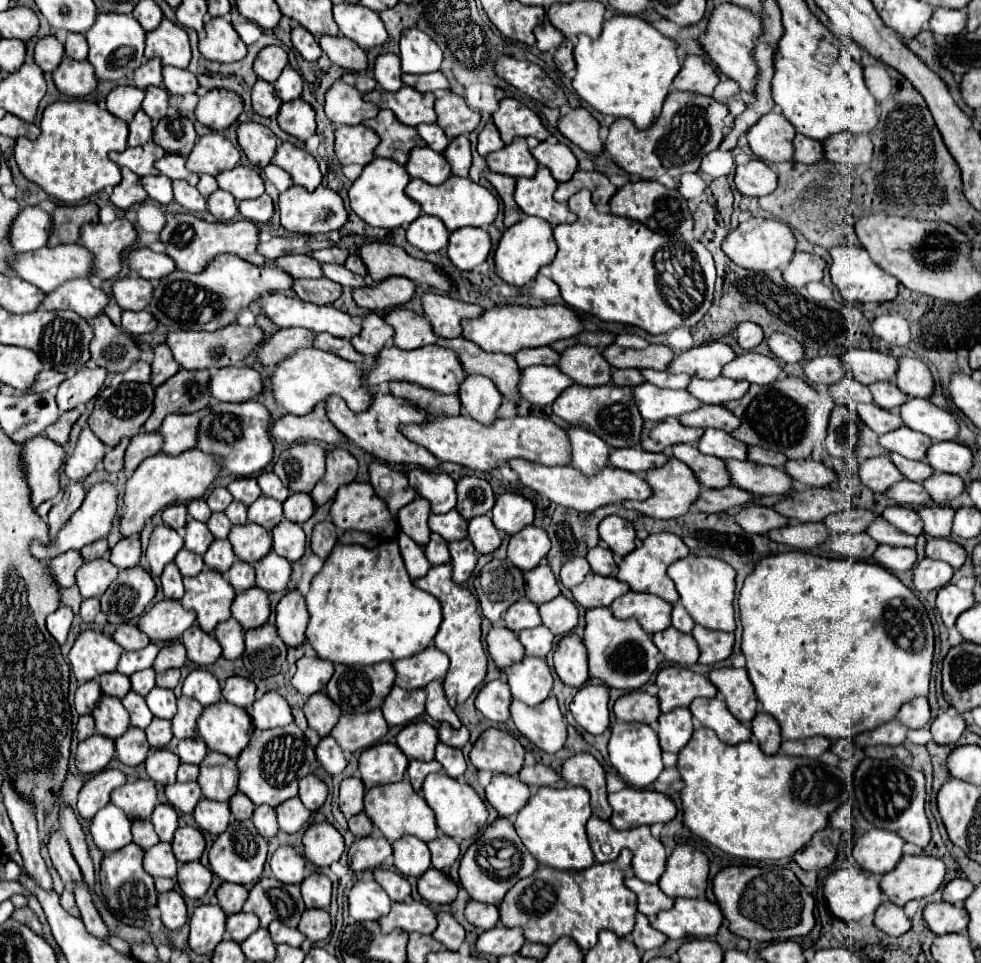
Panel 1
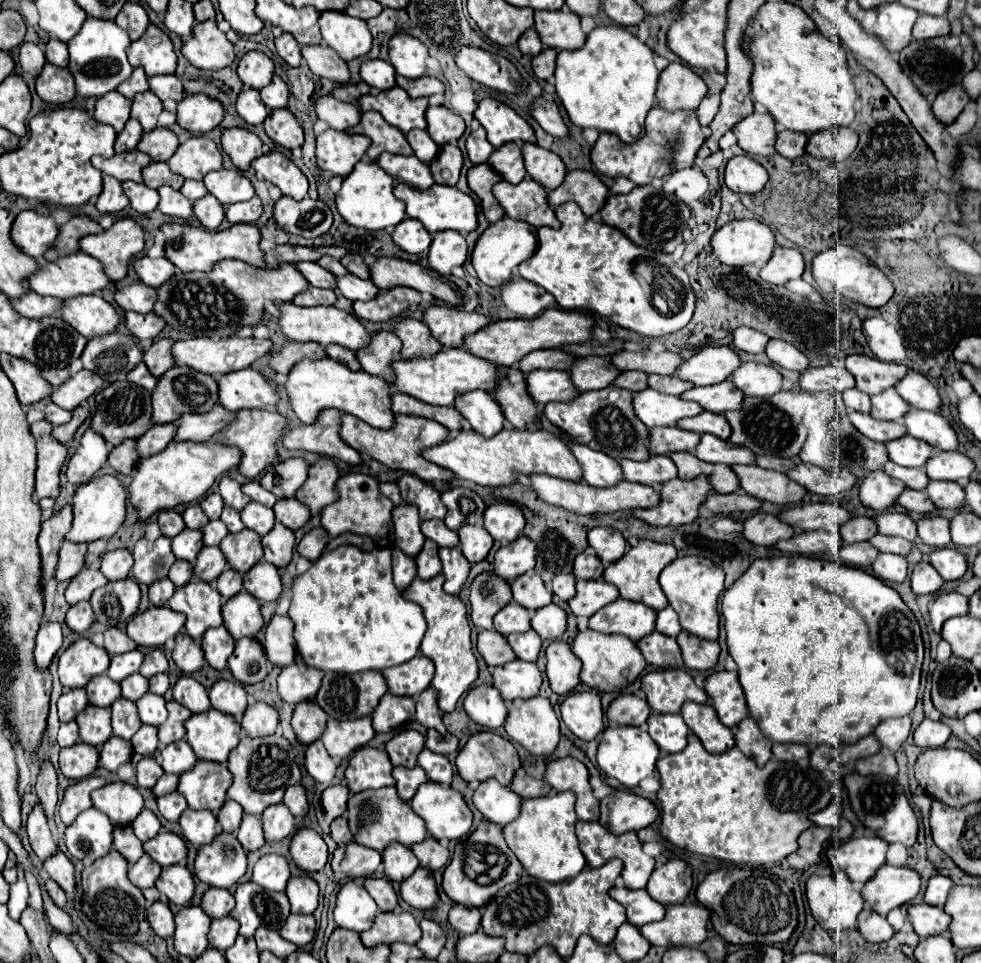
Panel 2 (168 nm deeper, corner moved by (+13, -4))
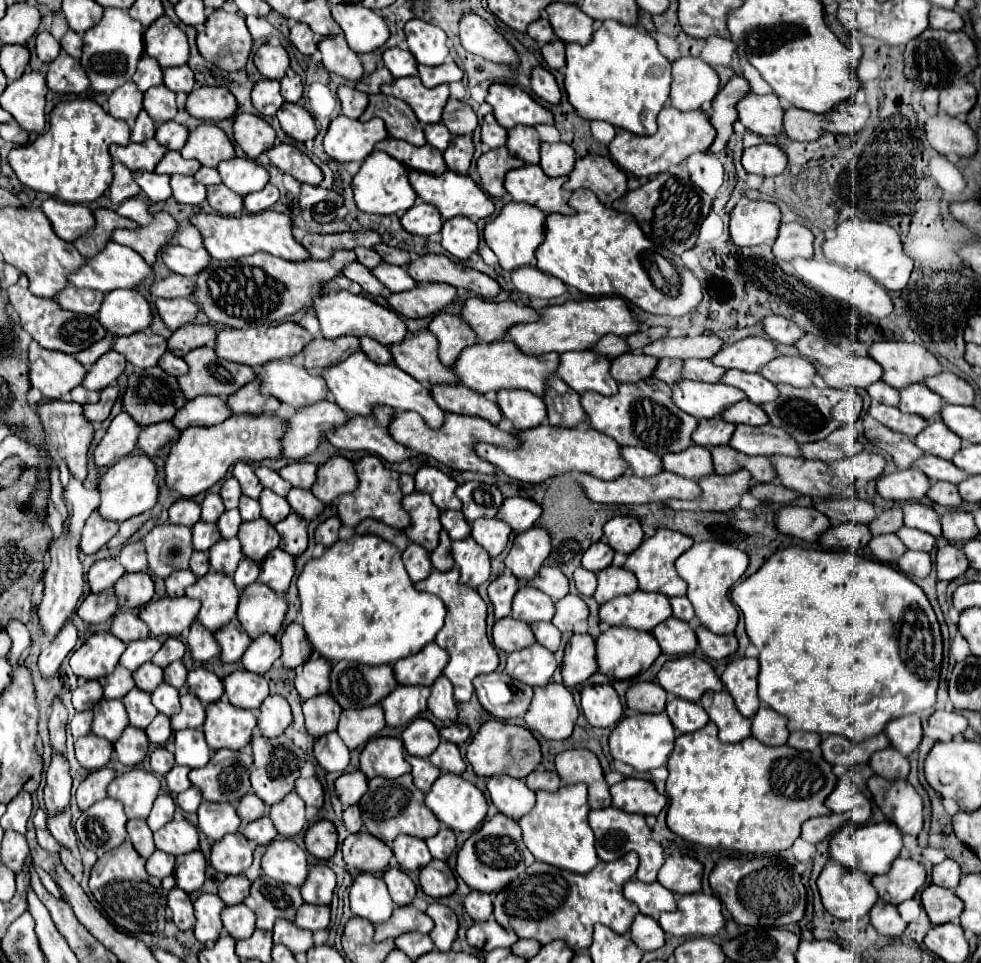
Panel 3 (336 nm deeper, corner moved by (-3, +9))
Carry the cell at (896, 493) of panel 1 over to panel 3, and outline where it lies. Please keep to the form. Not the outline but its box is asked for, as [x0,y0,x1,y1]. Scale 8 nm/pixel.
[928,481,962,507]

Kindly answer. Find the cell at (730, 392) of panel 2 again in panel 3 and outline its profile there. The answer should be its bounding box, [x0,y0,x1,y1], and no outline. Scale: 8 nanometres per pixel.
[722,369,780,405]

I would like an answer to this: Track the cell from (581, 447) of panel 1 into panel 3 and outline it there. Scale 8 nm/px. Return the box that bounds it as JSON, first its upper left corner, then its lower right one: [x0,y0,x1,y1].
[622,447,664,477]

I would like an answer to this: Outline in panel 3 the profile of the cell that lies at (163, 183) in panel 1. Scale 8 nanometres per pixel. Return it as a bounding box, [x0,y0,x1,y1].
[132,171,172,201]

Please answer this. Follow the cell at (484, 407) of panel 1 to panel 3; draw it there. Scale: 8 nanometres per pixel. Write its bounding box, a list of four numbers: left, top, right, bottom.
[498,389,546,431]

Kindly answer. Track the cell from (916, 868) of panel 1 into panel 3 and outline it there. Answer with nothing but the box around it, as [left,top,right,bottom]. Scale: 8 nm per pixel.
[870,859,926,905]

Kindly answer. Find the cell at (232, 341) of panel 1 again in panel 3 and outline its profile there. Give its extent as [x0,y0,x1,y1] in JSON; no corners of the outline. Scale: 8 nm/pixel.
[216,321,314,367]

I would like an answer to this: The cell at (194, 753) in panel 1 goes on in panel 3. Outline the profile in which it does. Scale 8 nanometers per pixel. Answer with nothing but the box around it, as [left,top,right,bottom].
[174,729,210,769]

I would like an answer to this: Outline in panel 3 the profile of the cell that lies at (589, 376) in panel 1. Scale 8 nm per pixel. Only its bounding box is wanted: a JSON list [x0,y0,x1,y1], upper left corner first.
[612,353,658,383]

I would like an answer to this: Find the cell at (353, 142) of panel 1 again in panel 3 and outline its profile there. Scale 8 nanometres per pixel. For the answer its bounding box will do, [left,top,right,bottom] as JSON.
[324,115,386,163]

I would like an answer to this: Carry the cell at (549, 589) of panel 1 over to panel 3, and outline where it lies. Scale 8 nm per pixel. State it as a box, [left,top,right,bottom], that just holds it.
[528,565,568,601]

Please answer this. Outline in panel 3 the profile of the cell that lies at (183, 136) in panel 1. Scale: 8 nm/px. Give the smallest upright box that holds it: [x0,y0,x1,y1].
[156,121,188,151]

